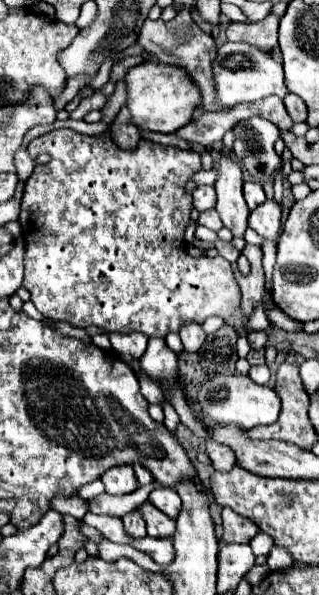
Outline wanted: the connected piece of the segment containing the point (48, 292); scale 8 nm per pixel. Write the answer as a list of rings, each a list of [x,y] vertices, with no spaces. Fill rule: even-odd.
[[[59,128],[51,130],[35,140],[29,142],[29,152],[49,152],[51,160],[47,164],[35,164],[33,174],[25,182],[25,192],[21,198],[21,212],[19,212],[19,224],[21,232],[25,238],[25,278],[23,286],[31,294],[31,302],[39,312],[43,312],[47,318],[59,320],[59,322],[69,322],[71,326],[87,328],[87,326],[97,326],[105,332],[119,332],[119,334],[131,334],[131,332],[143,332],[145,336],[159,336],[165,338],[169,332],[179,332],[183,324],[187,322],[197,322],[203,324],[209,316],[221,316],[229,318],[233,312],[239,310],[241,304],[241,290],[239,284],[233,276],[231,264],[223,260],[221,256],[217,258],[193,258],[187,254],[187,246],[183,240],[185,228],[189,226],[191,220],[191,194],[187,194],[185,184],[189,178],[201,170],[201,156],[191,152],[191,150],[181,150],[175,146],[163,146],[155,144],[151,140],[141,138],[137,148],[133,150],[121,150],[111,134],[95,134],[95,136],[85,136],[81,132],[69,130],[69,128]]]

